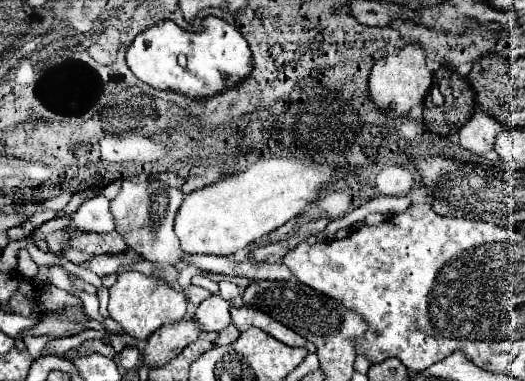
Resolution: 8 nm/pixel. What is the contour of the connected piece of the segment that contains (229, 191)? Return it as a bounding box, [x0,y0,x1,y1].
[175,151,335,255]

